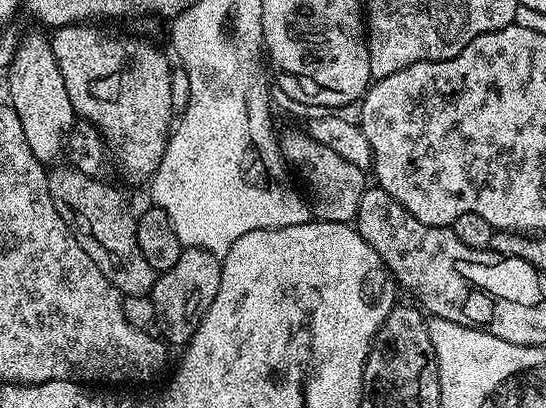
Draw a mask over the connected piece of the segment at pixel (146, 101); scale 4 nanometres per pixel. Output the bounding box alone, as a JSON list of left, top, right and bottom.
[50,24,173,181]

